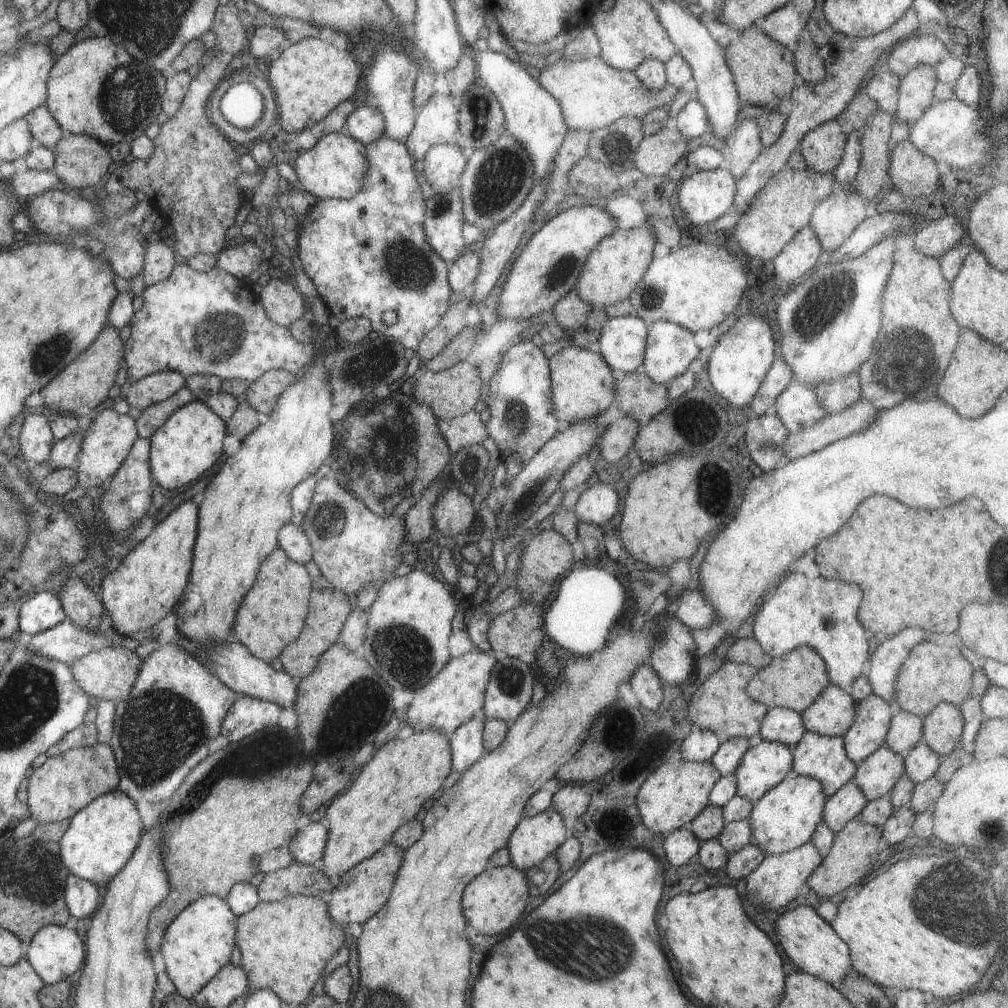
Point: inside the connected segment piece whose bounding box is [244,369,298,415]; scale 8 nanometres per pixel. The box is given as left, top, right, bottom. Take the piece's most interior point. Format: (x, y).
(262, 394)

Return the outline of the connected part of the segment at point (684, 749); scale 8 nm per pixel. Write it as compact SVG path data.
M694 728L686 736L686 740L681 742L679 752L681 752L681 758L684 761L693 763L710 761L712 755L721 744L722 740L720 740L717 734L700 728Z

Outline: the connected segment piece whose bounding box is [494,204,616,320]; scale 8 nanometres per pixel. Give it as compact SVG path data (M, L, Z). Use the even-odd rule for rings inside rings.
M584 205L569 208L562 211L554 218L547 220L546 224L535 232L518 250L518 253L508 264L506 282L500 288L499 304L496 306L496 316L502 320L512 318L530 318L536 316L542 311L552 311L551 308L560 300L568 291L574 288L585 260L588 258L592 249L609 234L616 230L615 218L601 207L600 205Z

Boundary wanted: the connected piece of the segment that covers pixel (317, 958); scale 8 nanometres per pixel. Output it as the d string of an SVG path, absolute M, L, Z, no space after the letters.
M288 895L277 901L261 900L250 912L237 917L235 942L241 950L240 966L247 972L250 993L268 988L282 1002L300 1004L308 1001L314 984L322 976L326 960L348 943L344 940L345 928L342 930L338 924L332 922L326 906L326 896Z

